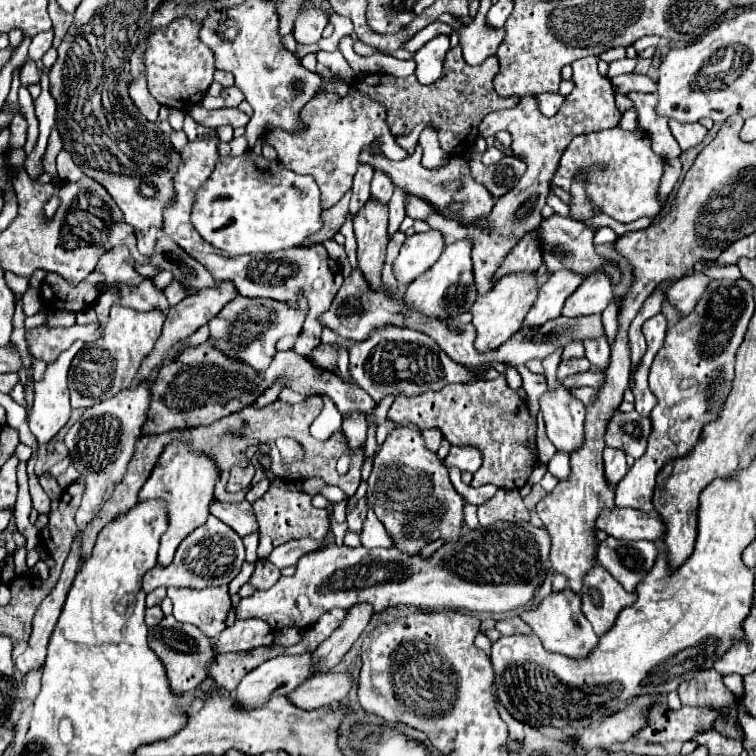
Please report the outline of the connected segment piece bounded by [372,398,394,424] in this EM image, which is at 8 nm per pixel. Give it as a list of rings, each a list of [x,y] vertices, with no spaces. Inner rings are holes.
[[[386,398],[384,402],[380,402],[380,404],[374,408],[372,418],[374,418],[376,424],[384,424],[384,420],[386,420],[386,416],[388,416],[388,410],[390,410],[390,406],[392,406],[392,400],[394,400],[394,398]]]

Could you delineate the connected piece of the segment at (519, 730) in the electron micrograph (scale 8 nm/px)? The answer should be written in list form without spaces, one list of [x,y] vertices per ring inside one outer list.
[[[496,698],[496,708],[498,708],[500,716],[504,718],[504,722],[508,724],[508,730],[510,730],[510,738],[514,738],[514,740],[520,740],[520,738],[524,738],[524,724],[520,724],[516,718],[512,718],[512,716],[510,716],[510,714],[504,710],[504,706],[500,706],[498,698]]]

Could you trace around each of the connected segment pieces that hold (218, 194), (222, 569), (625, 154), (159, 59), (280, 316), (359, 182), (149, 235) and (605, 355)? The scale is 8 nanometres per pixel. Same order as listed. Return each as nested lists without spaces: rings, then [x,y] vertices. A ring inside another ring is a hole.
[[[246,150],[242,156],[228,156],[216,162],[216,170],[196,194],[196,202],[192,208],[192,224],[206,242],[214,244],[230,256],[272,254],[278,250],[300,246],[304,240],[324,228],[322,212],[324,208],[320,206],[320,190],[312,176],[300,176],[296,172],[286,170],[278,160],[266,160],[264,156]]]
[[[210,516],[208,522],[188,534],[176,550],[172,564],[154,566],[144,574],[144,592],[152,592],[158,586],[194,586],[198,590],[210,586],[226,586],[238,572],[244,562],[244,544],[242,538],[216,516]]]
[[[610,128],[604,132],[576,136],[562,154],[550,184],[568,190],[580,170],[588,170],[588,186],[584,186],[584,190],[588,190],[592,206],[614,220],[628,224],[642,216],[656,218],[662,212],[658,188],[664,172],[664,158],[652,152],[652,142],[642,130],[626,132],[622,128]]]
[[[190,18],[174,20],[168,28],[152,30],[146,48],[146,70],[150,94],[168,108],[188,110],[198,104],[214,82],[214,54],[200,42],[200,22]]]
[[[236,296],[230,304],[222,308],[222,312],[208,322],[210,328],[210,340],[212,344],[226,356],[240,360],[254,370],[264,370],[270,366],[274,354],[276,354],[276,342],[290,334],[300,332],[304,322],[304,310],[290,308],[278,300],[270,298],[246,298]],[[222,328],[222,330],[218,330]]]
[[[360,164],[358,172],[354,176],[354,188],[352,188],[352,200],[350,200],[350,214],[356,214],[358,208],[368,200],[372,174],[374,174],[374,166]]]
[[[151,228],[150,232],[146,232],[146,234],[136,232],[136,238],[138,238],[138,250],[140,250],[140,254],[142,254],[146,260],[150,260],[152,254],[154,254],[157,231],[157,228]]]
[[[598,338],[598,340],[585,340],[583,342],[586,348],[586,358],[590,360],[592,368],[596,370],[606,370],[610,366],[610,346],[606,342],[606,338]]]

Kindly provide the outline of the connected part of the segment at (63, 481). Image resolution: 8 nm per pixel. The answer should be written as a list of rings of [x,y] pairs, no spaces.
[[[70,464],[69,467],[65,470],[64,473],[58,476],[57,482],[62,488],[66,488],[71,483],[77,481],[77,479],[80,477],[80,474],[74,468],[73,464]]]

